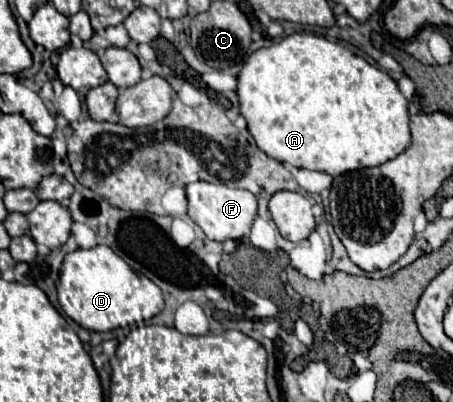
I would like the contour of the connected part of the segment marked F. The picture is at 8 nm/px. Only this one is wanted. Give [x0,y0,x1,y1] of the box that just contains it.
[186,181,256,241]

